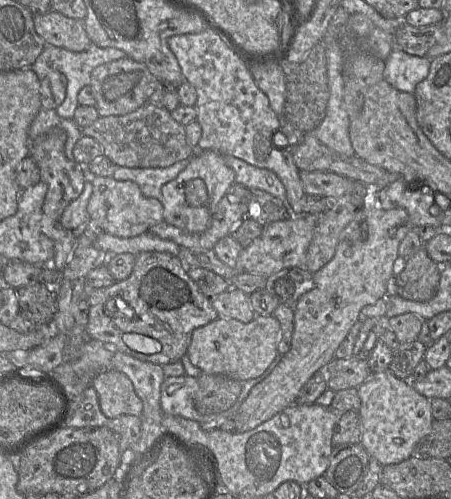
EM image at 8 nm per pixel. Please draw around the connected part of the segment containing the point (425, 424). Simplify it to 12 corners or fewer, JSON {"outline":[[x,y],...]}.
{"outline":[[389,370],[357,388],[360,444],[382,466],[414,454],[430,399]]}

